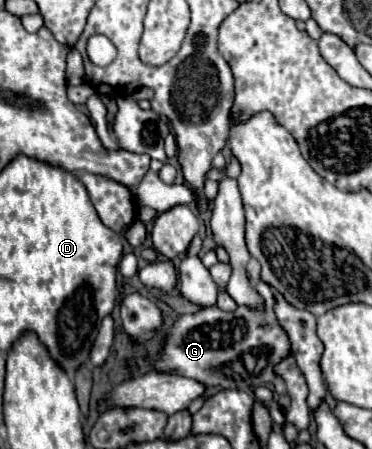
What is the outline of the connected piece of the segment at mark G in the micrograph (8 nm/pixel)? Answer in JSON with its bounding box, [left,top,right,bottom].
[151,282,291,396]

